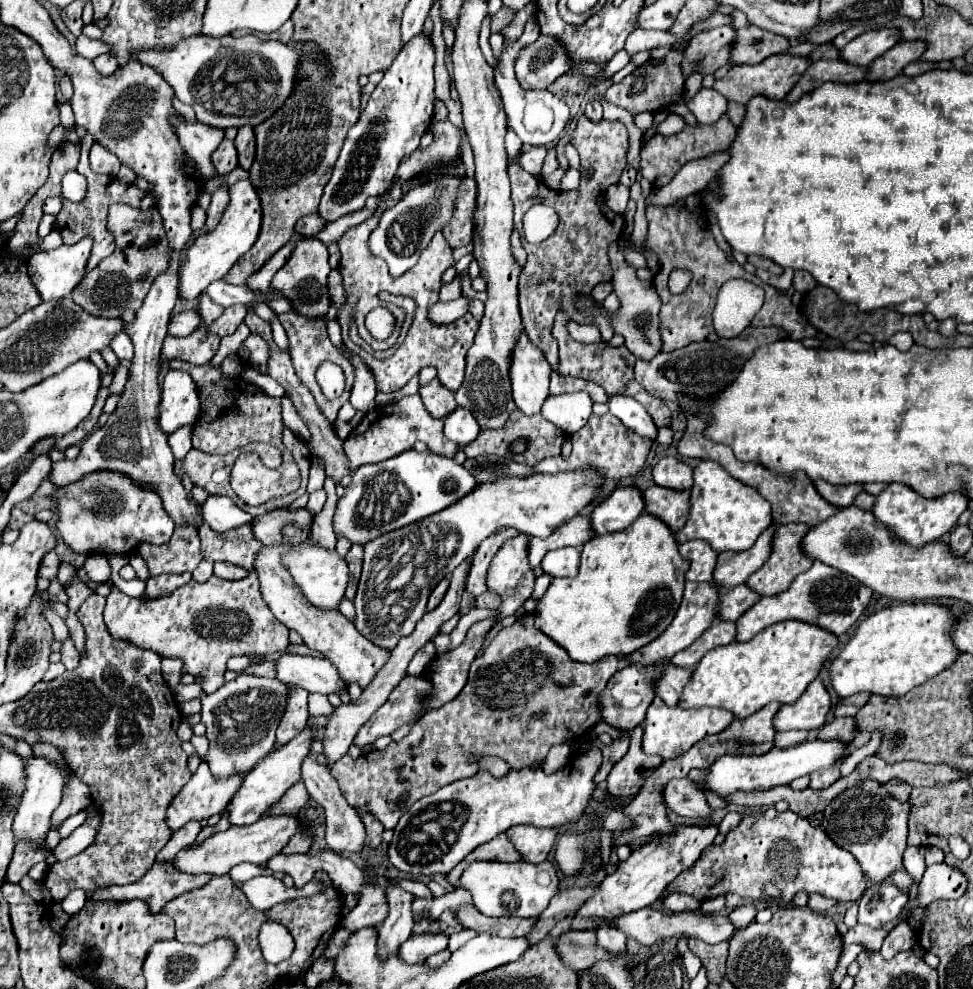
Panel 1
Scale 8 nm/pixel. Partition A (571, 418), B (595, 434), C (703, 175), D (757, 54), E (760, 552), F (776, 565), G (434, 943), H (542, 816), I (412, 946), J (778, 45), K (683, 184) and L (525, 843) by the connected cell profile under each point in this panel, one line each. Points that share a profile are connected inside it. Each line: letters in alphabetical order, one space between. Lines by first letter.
A
B
C K
D J
E
F
G I
H
L

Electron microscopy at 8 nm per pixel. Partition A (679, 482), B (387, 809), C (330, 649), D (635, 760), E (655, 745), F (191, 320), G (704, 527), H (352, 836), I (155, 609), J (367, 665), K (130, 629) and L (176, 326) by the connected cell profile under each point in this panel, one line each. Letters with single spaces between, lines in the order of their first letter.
A
B
C J
D
E
F L
G
H
I K

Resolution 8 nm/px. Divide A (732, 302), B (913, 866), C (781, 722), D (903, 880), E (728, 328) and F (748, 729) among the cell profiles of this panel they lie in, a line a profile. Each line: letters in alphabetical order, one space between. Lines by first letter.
A E
B
C
D
F

